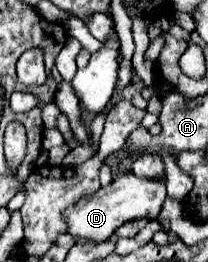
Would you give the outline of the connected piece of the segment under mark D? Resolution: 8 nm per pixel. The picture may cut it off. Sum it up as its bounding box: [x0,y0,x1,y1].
[62,173,166,243]

